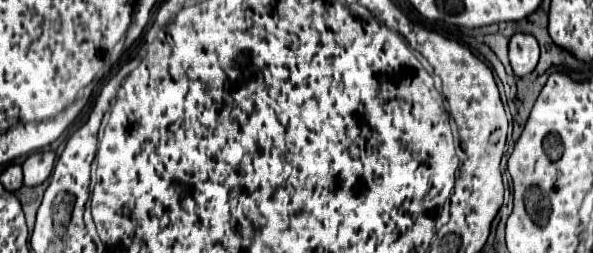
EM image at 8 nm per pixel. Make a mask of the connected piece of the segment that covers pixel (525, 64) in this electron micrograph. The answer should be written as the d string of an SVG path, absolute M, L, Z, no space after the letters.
M514 34L510 38L508 50L510 50L510 64L516 76L522 78L536 68L540 48L532 34Z

